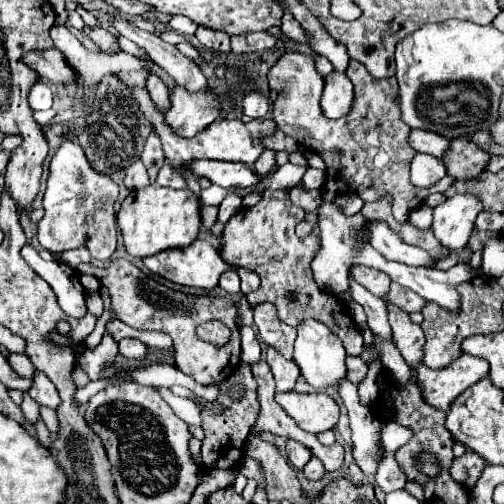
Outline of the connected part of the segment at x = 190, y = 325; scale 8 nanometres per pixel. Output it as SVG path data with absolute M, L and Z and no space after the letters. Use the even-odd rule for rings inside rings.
M113 260L107 268L99 268L95 264L79 264L77 266L85 274L95 274L97 280L101 280L103 286L109 288L113 308L117 312L117 318L123 320L125 324L137 328L137 330L155 330L155 332L165 332L173 338L175 344L175 356L177 356L177 368L191 378L195 378L199 384L221 384L225 382L233 370L237 370L237 364L241 362L241 336L239 330L235 328L235 316L237 316L237 306L223 296L207 298L207 296L185 296L181 292L175 292L159 282L155 282L151 276L147 276L143 270L125 260ZM207 320L221 320L225 326L231 330L231 338L225 346L217 346L211 342L205 342L197 336L197 326Z

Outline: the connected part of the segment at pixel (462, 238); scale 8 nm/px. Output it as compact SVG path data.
M473 194L451 196L433 210L431 230L445 248L465 248L473 230L473 222L481 210L481 200L477 200Z

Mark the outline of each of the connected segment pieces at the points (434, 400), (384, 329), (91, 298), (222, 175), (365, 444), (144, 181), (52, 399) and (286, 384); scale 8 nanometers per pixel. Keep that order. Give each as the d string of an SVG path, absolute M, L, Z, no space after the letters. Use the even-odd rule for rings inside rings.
M461 354L455 362L441 370L433 370L427 366L417 368L417 378L423 388L425 402L443 412L449 412L453 400L487 374L489 362L469 354Z
M351 282L349 290L351 290L353 300L363 306L363 310L367 314L367 326L371 328L371 332L381 340L391 340L393 334L391 334L391 328L389 328L389 312L387 312L385 302L381 298L377 298L377 296L369 294L357 282Z
M89 292L89 294L87 294L87 310L89 310L91 314L95 314L97 318L103 314L103 302L101 302L99 292Z
M193 160L189 164L191 172L209 178L213 184L223 188L245 188L259 182L259 176L251 172L249 166L237 162L213 162L213 160Z
M341 380L339 396L343 404L349 410L349 420L351 420L351 430L353 430L353 456L363 474L373 476L377 470L377 442L381 438L381 424L379 420L371 414L369 408L363 408L359 402L357 394L357 384L353 386L351 380Z
M137 160L135 164L131 164L127 168L125 186L129 190L141 190L141 188L147 188L149 186L149 176L147 176L147 170L145 170L145 166L143 166L141 160Z
M43 372L33 374L33 388L29 390L29 394L31 398L37 400L37 404L43 404L49 408L57 408L61 402L57 388L53 388L53 382Z
M269 348L267 350L267 364L275 376L277 392L289 392L295 388L295 382L301 372L299 372L297 364L293 364L293 360L287 360L285 356L281 356L281 352L277 352L275 348Z

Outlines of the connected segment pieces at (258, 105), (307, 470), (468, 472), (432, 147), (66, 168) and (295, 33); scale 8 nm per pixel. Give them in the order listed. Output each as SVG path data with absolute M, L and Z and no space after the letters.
M249 92L243 98L243 114L249 118L263 118L271 110L271 100L259 92Z
M311 458L311 460L305 464L303 474L305 474L307 480L321 480L321 478L327 474L327 470L325 470L325 466L321 464L321 460Z
M465 452L459 458L453 458L453 464L449 468L449 474L459 482L467 486L475 486L475 480L481 476L485 468L485 460L477 456L475 452Z
M413 128L409 134L409 144L417 150L417 152L427 152L433 156L443 156L443 152L449 146L449 140L439 136L437 132L429 132L425 128Z
M63 142L55 156L51 158L51 174L47 178L43 208L45 216L39 222L39 244L53 252L61 254L65 250L87 246L95 260L109 260L115 252L117 230L113 204L119 196L117 184L107 176L93 172L87 164L83 150L73 142Z
M283 8L281 30L283 30L291 40L297 40L297 42L301 42L301 44L305 44L305 42L307 42L303 28L301 28L301 26L299 26L299 22L293 18L293 14L289 12L289 8Z

